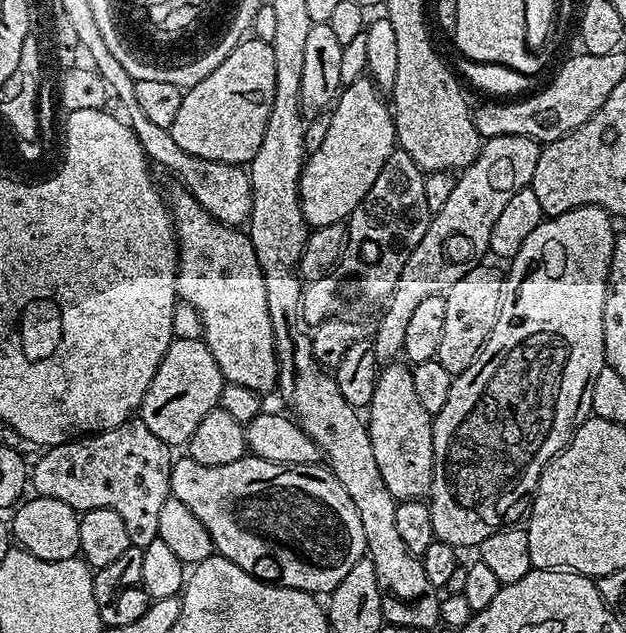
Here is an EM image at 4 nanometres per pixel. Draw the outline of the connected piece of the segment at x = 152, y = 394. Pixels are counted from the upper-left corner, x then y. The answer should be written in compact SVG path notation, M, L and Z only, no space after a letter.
M174 338L167 348L159 368L155 372L155 380L151 380L151 388L147 388L147 396L143 396L143 404L139 411L139 420L159 436L170 448L184 447L189 438L199 428L199 423L207 412L218 409L221 400L221 390L225 387L224 376L219 372L219 364L215 364L215 356L211 356L211 348L201 339L179 340Z

